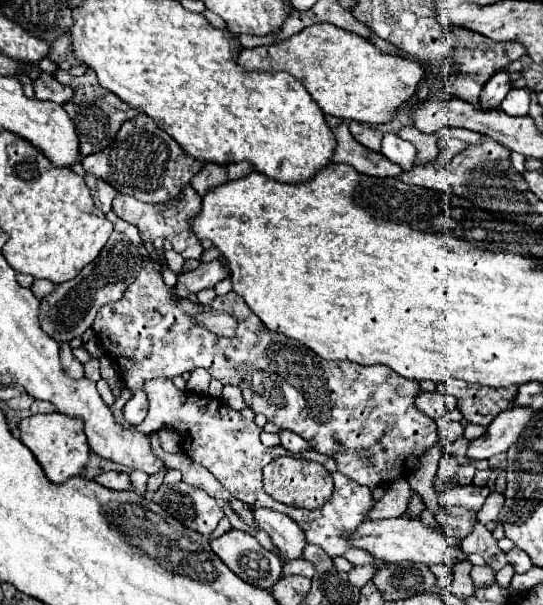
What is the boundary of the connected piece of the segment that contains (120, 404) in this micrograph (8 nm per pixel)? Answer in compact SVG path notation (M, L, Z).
M122 390L122 396L116 398L116 402L114 402L114 406L112 406L110 410L112 410L116 422L120 422L120 426L124 426L124 428L132 428L132 426L124 420L124 416L122 416L122 408L124 408L124 404L126 404L126 400L128 400L126 396L130 396L130 390Z

